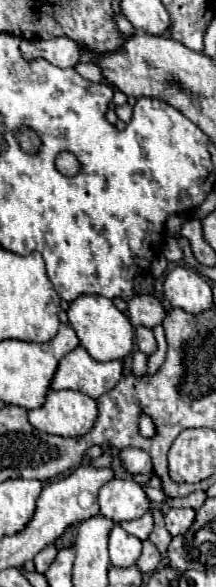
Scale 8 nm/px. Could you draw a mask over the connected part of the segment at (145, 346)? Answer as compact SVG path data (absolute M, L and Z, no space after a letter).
M137 327L135 333L137 333L137 339L135 339L137 349L139 349L143 355L147 355L147 357L149 357L151 353L155 353L157 341L155 341L155 337L153 337L153 331L147 329L147 327Z

